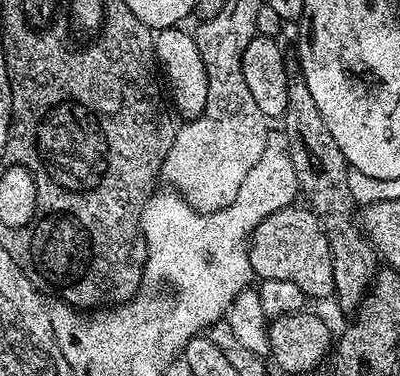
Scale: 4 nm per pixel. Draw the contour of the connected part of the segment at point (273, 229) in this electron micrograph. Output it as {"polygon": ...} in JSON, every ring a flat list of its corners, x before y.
{"polygon":[[300,205,282,208,254,228,248,241,248,259,257,279,290,280,290,284,298,284,309,299,324,298,334,290,330,244,316,214,307,205]]}

